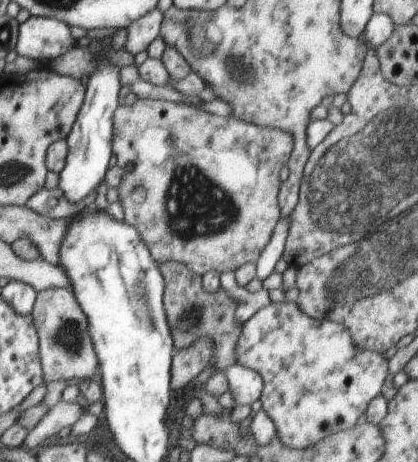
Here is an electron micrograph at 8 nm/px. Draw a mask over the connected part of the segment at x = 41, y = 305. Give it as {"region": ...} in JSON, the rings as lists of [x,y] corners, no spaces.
{"region":[[[61,288],[38,292],[31,316],[37,325],[43,379],[47,384],[59,379],[63,381],[91,379],[99,368],[99,362],[88,332],[87,316],[75,299],[74,292]]]}

